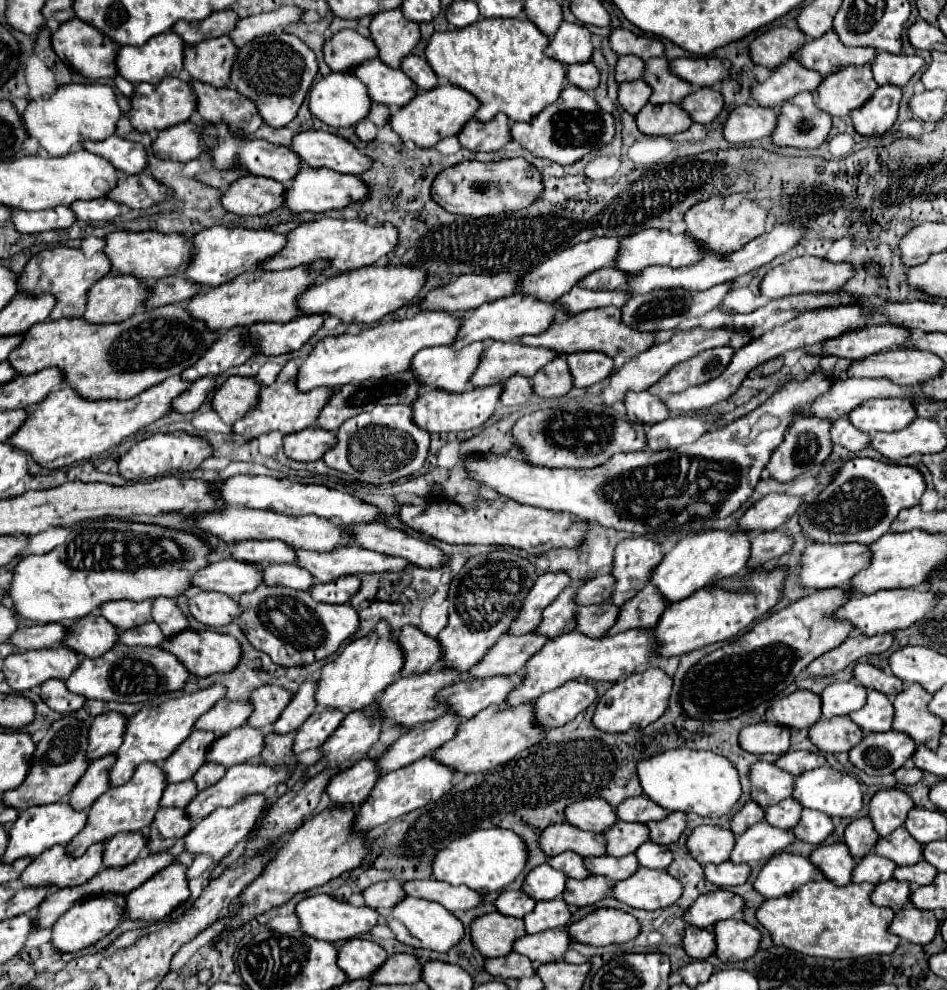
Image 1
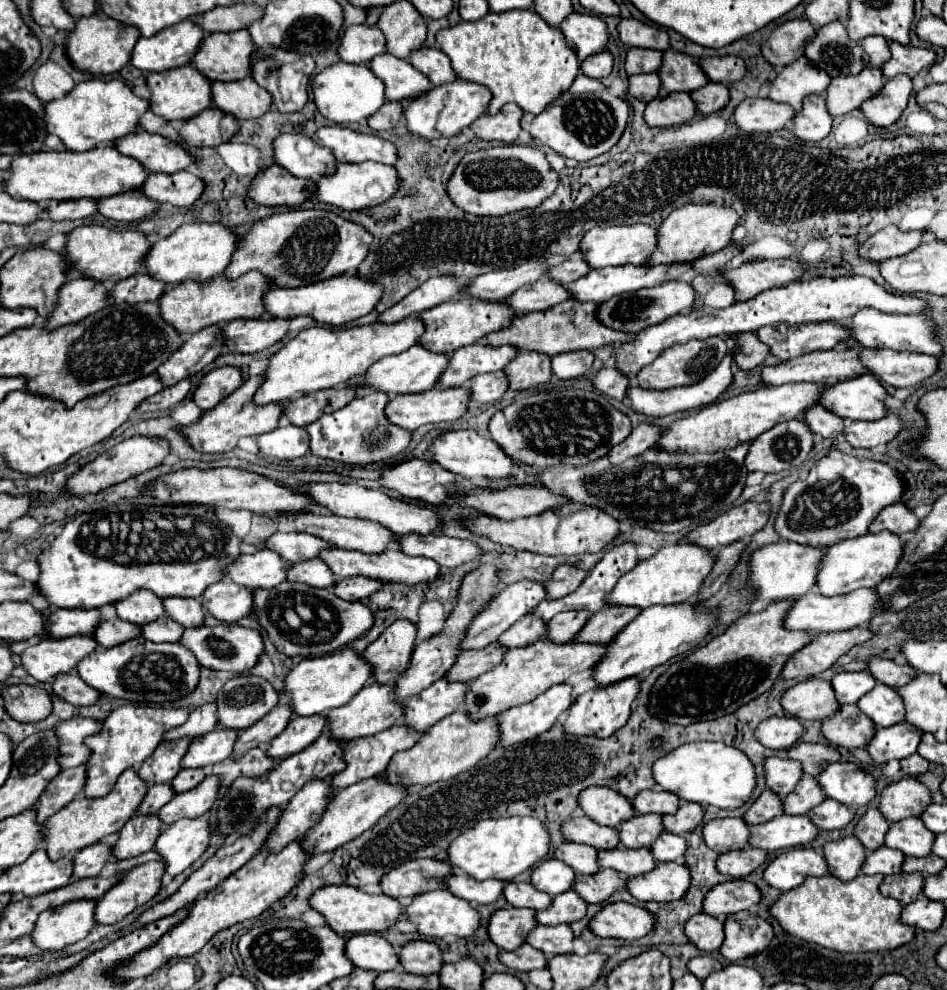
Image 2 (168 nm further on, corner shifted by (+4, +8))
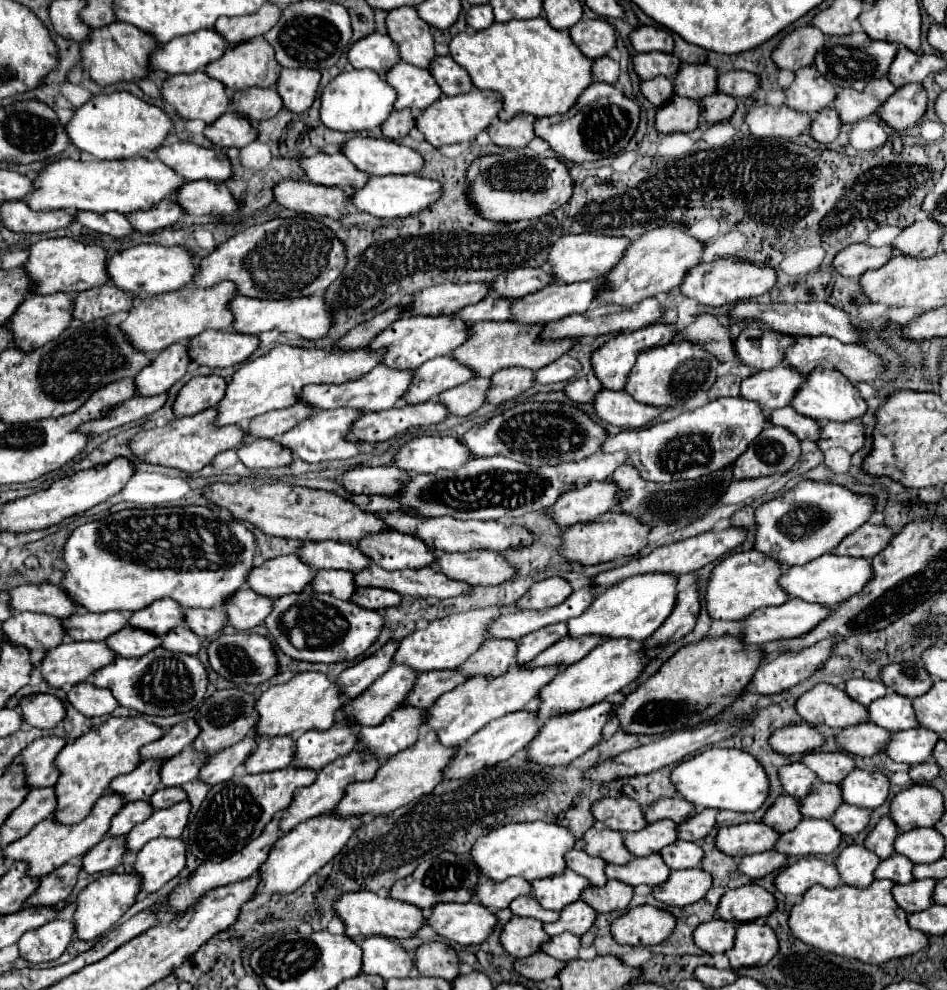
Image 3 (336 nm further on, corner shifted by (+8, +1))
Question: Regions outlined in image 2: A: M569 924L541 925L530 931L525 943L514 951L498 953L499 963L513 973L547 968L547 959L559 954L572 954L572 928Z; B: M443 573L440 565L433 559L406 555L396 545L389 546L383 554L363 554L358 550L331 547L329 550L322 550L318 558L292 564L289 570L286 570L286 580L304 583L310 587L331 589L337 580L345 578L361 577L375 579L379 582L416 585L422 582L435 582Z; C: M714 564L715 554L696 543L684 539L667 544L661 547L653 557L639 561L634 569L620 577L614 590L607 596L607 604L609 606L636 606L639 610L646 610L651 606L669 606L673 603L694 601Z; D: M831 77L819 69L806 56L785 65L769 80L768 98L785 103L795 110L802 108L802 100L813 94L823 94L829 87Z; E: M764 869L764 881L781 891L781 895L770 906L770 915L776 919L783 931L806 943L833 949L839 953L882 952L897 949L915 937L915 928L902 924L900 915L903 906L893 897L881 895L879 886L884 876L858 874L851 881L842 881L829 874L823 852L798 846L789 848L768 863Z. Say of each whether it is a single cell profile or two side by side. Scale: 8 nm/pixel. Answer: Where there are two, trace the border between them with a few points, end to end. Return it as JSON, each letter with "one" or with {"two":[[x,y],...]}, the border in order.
{"A":{"two":[[525,942],[537,948],[547,958]]},"B":{"two":[[318,558],[328,568],[337,579]]},"C":"one","D":"one","E":{"two":[[828,874],[820,876],[807,875],[793,888],[781,892]]}}

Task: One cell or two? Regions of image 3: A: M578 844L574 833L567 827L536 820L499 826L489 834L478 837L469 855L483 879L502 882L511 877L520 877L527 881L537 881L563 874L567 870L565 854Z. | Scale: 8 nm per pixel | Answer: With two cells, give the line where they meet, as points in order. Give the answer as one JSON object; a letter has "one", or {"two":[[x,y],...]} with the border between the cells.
{"A":"one"}

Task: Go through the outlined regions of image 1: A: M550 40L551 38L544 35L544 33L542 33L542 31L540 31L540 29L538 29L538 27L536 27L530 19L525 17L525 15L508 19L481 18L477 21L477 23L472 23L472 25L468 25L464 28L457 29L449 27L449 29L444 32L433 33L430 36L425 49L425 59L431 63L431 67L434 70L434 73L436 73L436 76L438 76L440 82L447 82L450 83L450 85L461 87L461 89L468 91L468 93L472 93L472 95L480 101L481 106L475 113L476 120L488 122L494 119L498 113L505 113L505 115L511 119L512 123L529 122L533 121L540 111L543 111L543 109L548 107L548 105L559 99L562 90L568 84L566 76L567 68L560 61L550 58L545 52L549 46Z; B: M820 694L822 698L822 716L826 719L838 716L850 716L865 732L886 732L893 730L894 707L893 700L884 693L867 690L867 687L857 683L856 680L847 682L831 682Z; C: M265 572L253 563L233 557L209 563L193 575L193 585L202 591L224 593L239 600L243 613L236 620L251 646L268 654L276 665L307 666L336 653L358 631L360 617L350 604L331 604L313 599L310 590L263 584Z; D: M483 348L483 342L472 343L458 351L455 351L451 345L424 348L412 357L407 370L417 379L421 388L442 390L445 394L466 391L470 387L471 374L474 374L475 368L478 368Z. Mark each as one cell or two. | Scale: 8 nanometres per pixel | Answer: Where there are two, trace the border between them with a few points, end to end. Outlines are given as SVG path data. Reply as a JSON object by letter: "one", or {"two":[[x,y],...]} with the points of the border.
{"A":"one","B":{"two":[[868,690],[865,704],[849,715]]},"C":{"two":[[262,584],[249,592],[244,592],[239,599]]},"D":"one"}

